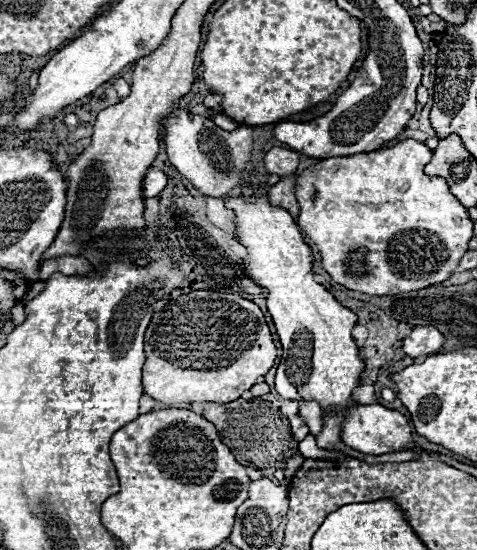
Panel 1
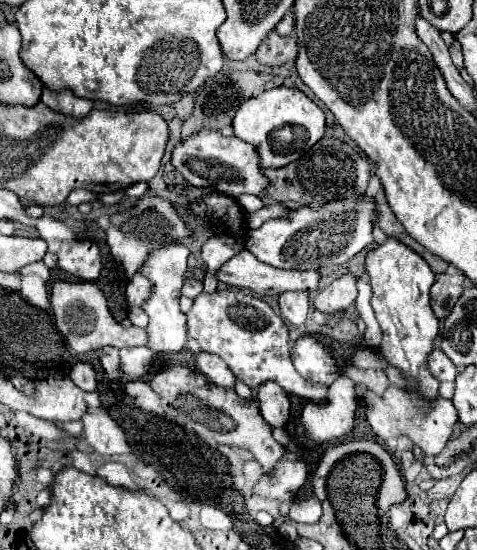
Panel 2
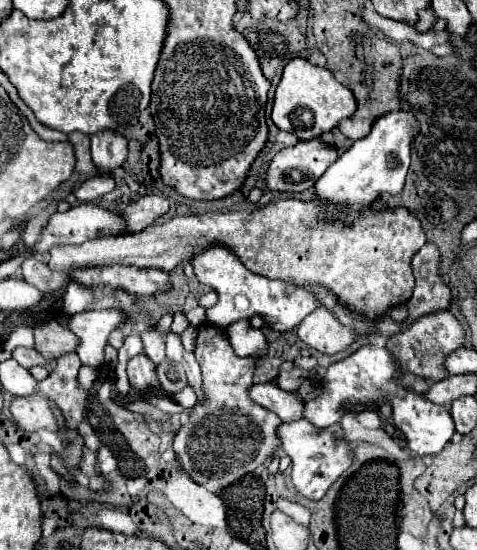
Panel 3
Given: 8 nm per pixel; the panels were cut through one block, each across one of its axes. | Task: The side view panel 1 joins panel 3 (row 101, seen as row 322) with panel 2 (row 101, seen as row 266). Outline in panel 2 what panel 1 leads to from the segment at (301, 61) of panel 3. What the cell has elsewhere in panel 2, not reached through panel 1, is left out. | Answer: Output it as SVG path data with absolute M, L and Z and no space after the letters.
M280 86L248 98L238 108L232 126L238 138L258 148L264 168L280 168L298 160L324 136L324 112L302 90Z

